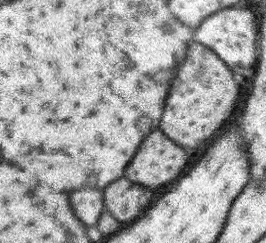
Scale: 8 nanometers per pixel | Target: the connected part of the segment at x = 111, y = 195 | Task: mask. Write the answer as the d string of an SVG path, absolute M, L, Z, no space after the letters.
M119 178L105 188L105 208L119 222L134 222L153 200L153 189Z

